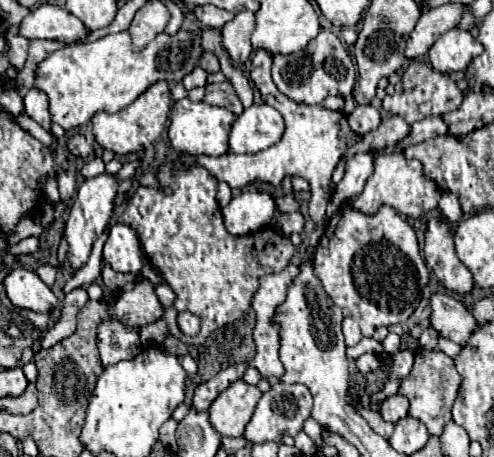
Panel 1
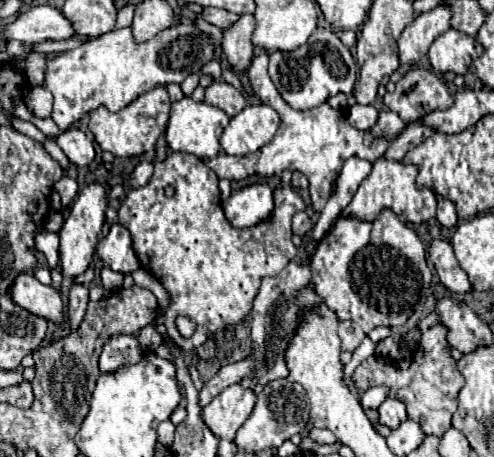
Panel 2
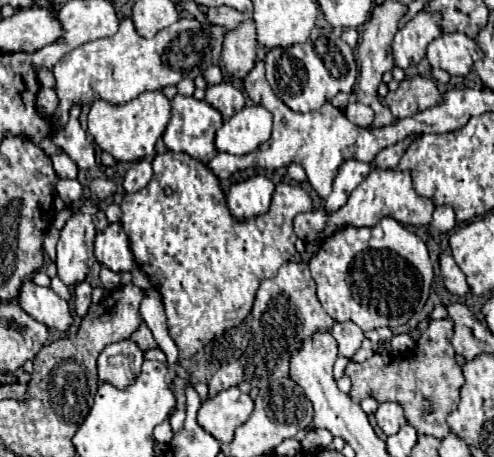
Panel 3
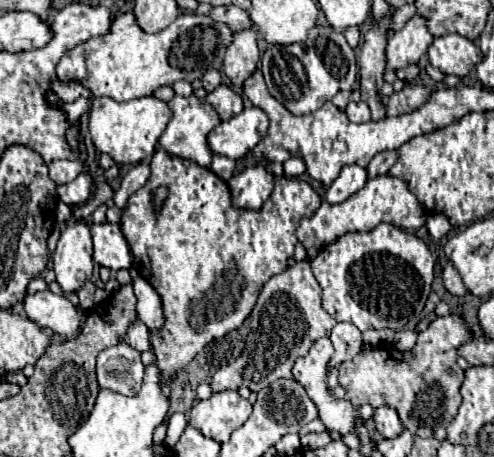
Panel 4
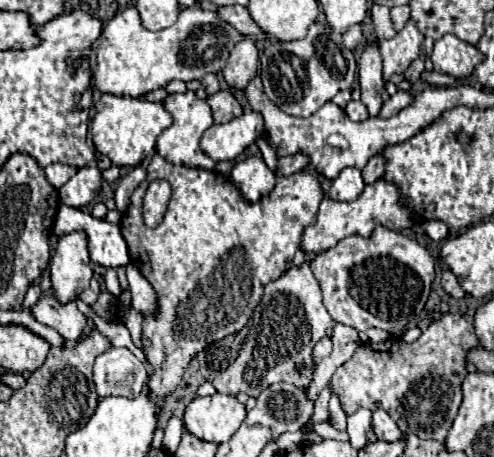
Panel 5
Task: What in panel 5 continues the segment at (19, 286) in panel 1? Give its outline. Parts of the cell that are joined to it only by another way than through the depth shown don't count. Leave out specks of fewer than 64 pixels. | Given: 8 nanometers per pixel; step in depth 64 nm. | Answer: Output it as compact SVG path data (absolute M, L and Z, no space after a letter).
M52 294L42 296L38 304L32 306L30 310L36 316L36 320L54 328L64 340L70 340L70 342L80 340L88 324L88 318L78 310L76 302L68 302L66 306L62 306L62 304L56 304L56 298Z

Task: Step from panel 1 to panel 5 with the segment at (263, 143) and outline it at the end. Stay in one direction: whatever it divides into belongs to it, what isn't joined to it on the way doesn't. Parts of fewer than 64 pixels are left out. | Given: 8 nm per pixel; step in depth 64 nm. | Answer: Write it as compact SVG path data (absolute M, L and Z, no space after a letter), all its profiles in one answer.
M246 112L228 124L210 126L200 138L200 148L214 162L232 162L256 140L258 134L262 134L262 130L262 116L258 112Z

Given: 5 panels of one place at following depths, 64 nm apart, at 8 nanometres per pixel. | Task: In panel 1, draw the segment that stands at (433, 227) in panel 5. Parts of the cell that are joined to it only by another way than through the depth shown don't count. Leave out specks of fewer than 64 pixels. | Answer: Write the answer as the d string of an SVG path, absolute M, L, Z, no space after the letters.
M442 194L440 198L440 204L438 204L438 210L442 214L442 218L448 222L448 224L454 224L462 218L462 210L460 210L460 202L456 196L452 194Z

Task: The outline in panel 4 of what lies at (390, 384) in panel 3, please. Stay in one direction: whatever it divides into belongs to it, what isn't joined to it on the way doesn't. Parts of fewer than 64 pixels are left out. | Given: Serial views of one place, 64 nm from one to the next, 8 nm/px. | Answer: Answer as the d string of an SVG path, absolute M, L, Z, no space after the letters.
M448 314L436 318L420 332L412 350L400 352L392 346L362 350L338 370L338 384L346 390L344 400L354 408L362 404L370 404L372 408L390 406L398 412L402 426L414 436L446 440L446 426L454 420L462 402L460 386L464 370L456 364L458 348L470 340L470 324L458 314Z

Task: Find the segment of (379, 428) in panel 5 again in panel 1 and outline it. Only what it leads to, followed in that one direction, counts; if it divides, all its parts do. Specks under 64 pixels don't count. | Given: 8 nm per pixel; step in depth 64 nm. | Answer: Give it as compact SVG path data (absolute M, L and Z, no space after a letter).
M394 394L394 396L390 396L390 398L386 398L386 400L382 402L380 414L382 414L382 418L384 418L386 422L396 424L398 420L402 420L402 418L408 416L408 406L410 406L410 404L408 404L408 400L406 400L404 396Z

